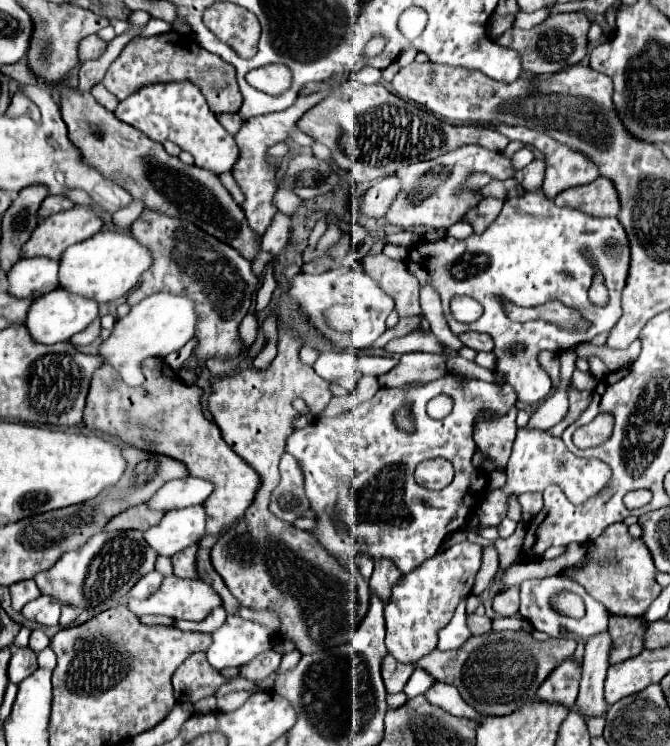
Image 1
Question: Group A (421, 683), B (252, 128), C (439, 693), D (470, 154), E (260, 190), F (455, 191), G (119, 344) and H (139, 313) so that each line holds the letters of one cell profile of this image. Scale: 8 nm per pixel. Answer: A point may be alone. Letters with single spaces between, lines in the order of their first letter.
A
B E
C
D F
G H

